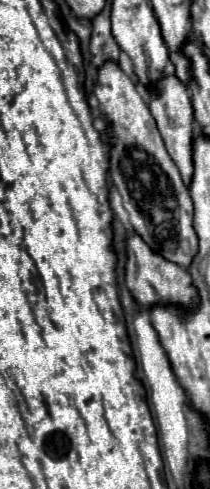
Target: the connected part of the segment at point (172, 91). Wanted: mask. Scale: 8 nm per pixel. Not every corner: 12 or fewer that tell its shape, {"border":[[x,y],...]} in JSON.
{"border":[[166,74],[150,112],[186,186],[192,182],[194,108]]}

